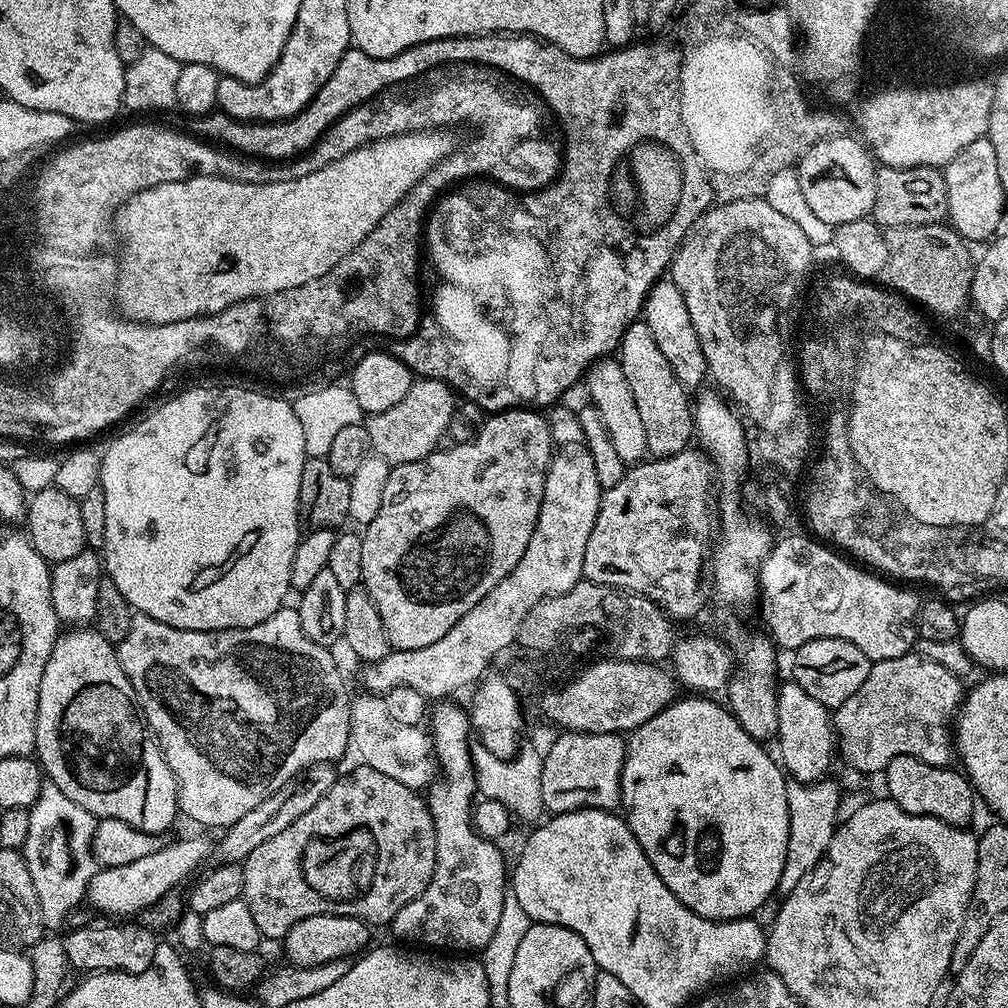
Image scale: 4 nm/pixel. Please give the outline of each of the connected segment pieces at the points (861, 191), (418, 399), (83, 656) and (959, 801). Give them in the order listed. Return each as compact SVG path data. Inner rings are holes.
M831 134L820 140L820 148L810 146L800 158L804 161L804 168L795 165L798 183L802 186L802 194L806 198L806 203L810 205L810 210L814 210L814 214L818 214L822 222L833 226L863 219L871 213L878 167L871 151L864 156L868 148L860 152L860 148L865 144L863 139L858 138L855 144L852 144L857 138L855 135L838 135Z
M417 379L406 390L406 394L397 404L390 406L390 410L377 412L376 420L369 415L367 418L372 422L370 424L366 419L363 421L364 428L368 431L368 443L373 453L377 452L384 460L389 460L389 465L405 464L420 460L424 456L429 456L431 452L441 447L444 431L448 428L448 423L452 420L452 395L453 389L440 380Z
M76 626L65 632L68 632L65 636L64 633L57 635L56 645L52 647L50 658L46 662L46 670L42 674L42 682L38 690L35 759L38 761L43 775L51 783L56 784L58 790L62 790L62 794L66 794L66 798L78 802L78 806L82 806L87 812L91 812L93 816L106 820L118 818L143 832L164 834L164 831L171 826L172 819L178 816L175 793L176 779L172 771L168 769L168 763L164 760L163 754L160 753L160 745L156 743L144 719L144 714L140 711L136 691L130 682L130 678L126 678L126 674L120 665L120 659L116 657L113 641L106 639L101 632L97 632L88 626Z
M899 756L888 763L882 773L884 784L888 787L887 795L902 810L919 816L938 818L947 824L957 826L971 825L972 811L978 805L974 789L963 771L949 766L939 768L930 766L913 756Z

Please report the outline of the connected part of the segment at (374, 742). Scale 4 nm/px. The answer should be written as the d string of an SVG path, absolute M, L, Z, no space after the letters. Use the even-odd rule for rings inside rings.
M363 695L356 701L351 701L348 713L350 744L354 752L356 748L357 754L360 755L359 763L365 768L373 768L397 782L402 782L402 786L417 790L427 789L438 772L429 733L425 729L423 732L423 727L403 725L393 720L386 710L383 695Z

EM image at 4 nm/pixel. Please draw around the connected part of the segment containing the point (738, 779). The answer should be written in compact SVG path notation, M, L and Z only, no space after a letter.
M688 694L688 697L677 698L671 704L665 706L658 714L654 714L652 718L647 720L642 726L638 726L635 732L627 737L626 747L624 750L624 765L622 766L622 774L620 775L620 804L622 805L622 815L628 822L628 828L634 834L634 838L638 838L638 842L642 846L642 850L646 854L646 858L650 858L650 862L654 866L654 870L658 874L658 878L662 878L665 886L671 890L682 903L694 910L694 914L698 914L707 920L742 920L751 917L752 912L756 912L768 899L772 896L772 891L775 893L780 887L780 879L782 878L782 866L786 866L786 846L790 838L790 810L788 809L788 785L789 781L786 779L785 773L782 771L781 765L767 752L765 745L761 741L750 738L750 734L746 734L746 730L742 730L740 723L734 719L731 711L723 703L715 704L715 699L705 698L700 694Z

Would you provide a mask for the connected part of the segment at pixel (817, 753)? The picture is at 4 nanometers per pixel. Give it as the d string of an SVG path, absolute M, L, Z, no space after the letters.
M794 682L788 684L780 684L776 690L776 705L778 706L778 730L776 736L780 740L780 756L782 768L785 773L793 781L796 782L819 782L829 775L828 772L832 768L832 752L837 751L838 740L834 735L832 726L832 718L829 709L822 706L822 702L814 702L814 698L810 698L810 694L806 694L806 690L802 690L802 686L798 686Z

